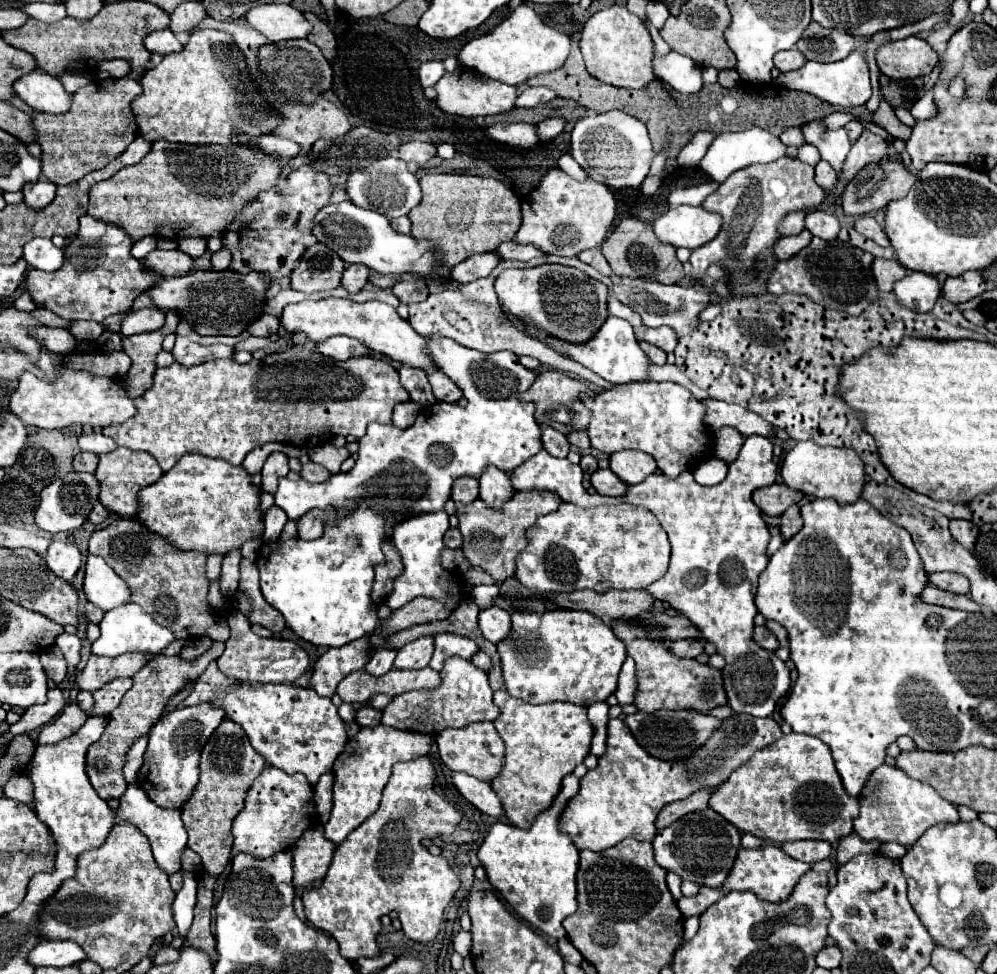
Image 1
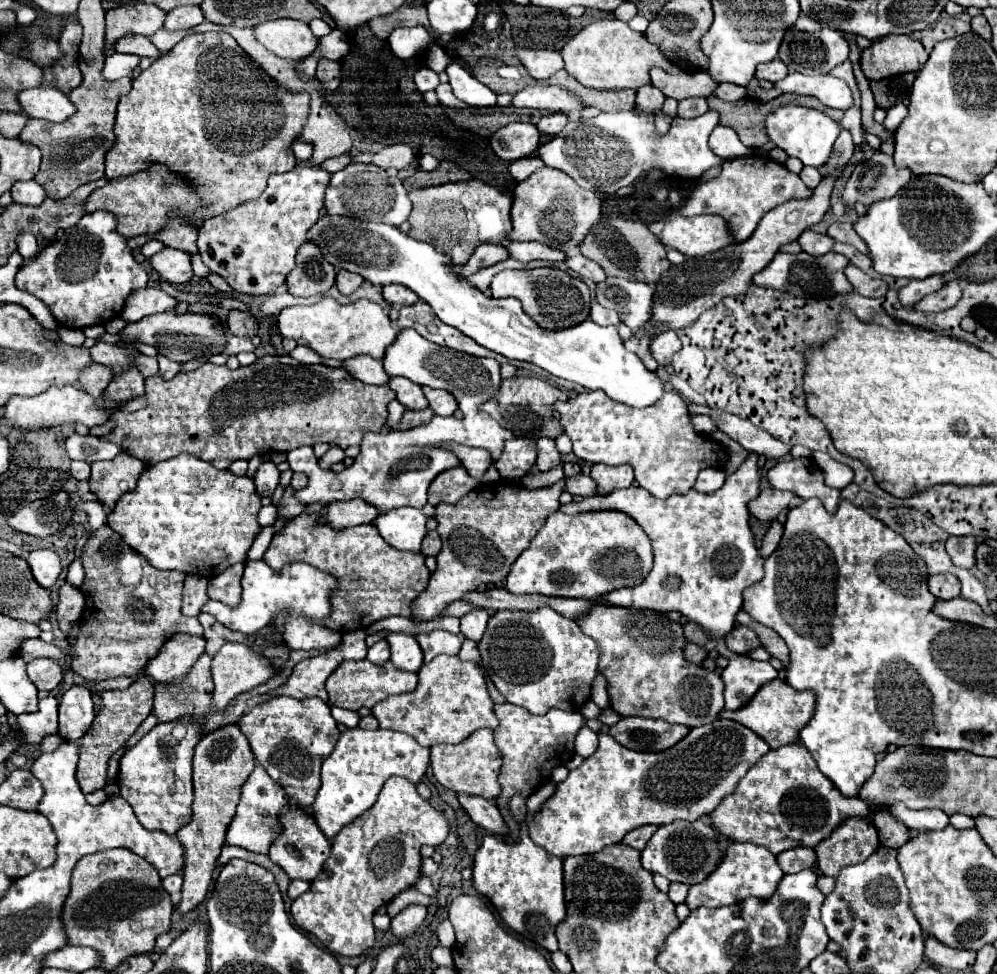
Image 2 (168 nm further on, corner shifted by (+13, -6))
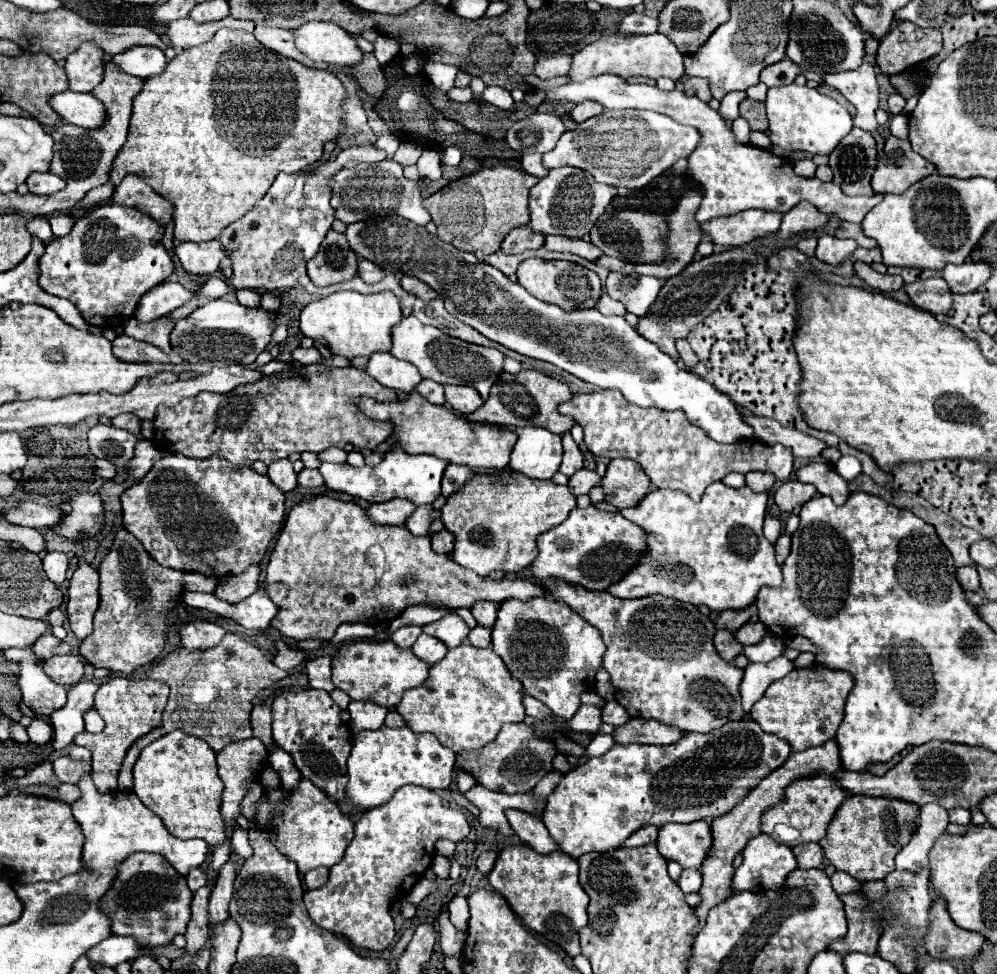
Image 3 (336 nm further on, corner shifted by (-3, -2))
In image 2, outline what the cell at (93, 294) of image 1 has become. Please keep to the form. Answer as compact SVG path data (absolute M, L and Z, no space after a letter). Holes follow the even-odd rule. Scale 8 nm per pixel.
M98 210L64 230L64 234L42 248L40 256L26 262L16 274L16 286L40 298L66 328L86 328L120 316L130 292L146 288L146 268L136 262L126 238L116 230L116 216Z

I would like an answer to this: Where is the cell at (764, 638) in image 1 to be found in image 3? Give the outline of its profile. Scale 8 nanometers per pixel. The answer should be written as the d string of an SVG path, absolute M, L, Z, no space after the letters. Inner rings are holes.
M758 620L758 622L746 622L746 624L734 634L734 638L736 638L740 644L748 646L748 644L758 644L758 642L764 638L764 634L766 634L766 626Z

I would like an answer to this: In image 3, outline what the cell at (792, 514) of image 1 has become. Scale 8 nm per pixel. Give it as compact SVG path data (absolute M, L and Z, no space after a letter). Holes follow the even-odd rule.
M780 534L774 546L776 546L776 560L778 564L782 564L790 554L790 534Z

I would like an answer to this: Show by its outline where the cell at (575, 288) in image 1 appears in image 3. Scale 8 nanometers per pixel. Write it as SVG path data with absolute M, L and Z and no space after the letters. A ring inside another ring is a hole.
M528 258L518 266L516 272L518 284L524 286L532 296L556 304L562 310L584 310L584 308L596 308L600 300L600 278L596 272L564 260L540 260L540 258Z

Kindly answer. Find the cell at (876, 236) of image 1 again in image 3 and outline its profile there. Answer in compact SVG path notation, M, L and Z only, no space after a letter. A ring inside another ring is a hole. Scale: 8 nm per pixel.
M842 222L842 226L836 230L836 236L838 238L854 238L858 242L858 246L864 246L864 248L876 248L876 240L868 238L862 230L860 224L850 224L850 222Z

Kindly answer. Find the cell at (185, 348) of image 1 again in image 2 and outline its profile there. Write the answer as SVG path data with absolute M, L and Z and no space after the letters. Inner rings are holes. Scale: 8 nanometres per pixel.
M158 356L158 362L160 362L160 378L164 380L172 380L178 372L180 372L180 364L178 362L172 362L168 360L166 356Z

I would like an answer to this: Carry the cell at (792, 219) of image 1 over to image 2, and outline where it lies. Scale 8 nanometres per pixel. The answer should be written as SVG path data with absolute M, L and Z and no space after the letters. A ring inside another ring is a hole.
M834 176L824 178L820 182L820 186L814 190L812 198L790 200L790 202L780 204L774 210L770 210L758 222L758 228L754 230L750 240L738 242L738 244L730 244L726 248L720 248L720 250L716 250L712 254L706 254L706 256L700 256L700 258L688 258L680 266L670 266L660 276L660 280L656 282L652 318L648 320L648 326L644 326L644 330L638 330L632 338L624 340L624 346L630 352L634 352L636 356L640 356L648 370L656 370L658 362L654 360L654 356L650 352L650 344L652 344L654 336L648 330L678 330L678 328L686 328L704 310L716 306L722 298L746 292L746 288L750 286L752 276L768 266L768 262L774 258L774 254L778 252L780 246L798 240L798 236L806 228L810 228L812 224L818 224L822 220L822 216L826 214L826 210L830 206L830 192L834 188L834 180L836 180Z

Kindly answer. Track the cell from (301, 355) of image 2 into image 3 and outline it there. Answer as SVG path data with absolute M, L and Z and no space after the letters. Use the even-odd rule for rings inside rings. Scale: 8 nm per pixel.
M296 348L294 352L292 352L292 356L294 356L294 360L298 360L300 364L316 364L316 362L320 362L322 360L322 354L320 354L320 350L318 348Z

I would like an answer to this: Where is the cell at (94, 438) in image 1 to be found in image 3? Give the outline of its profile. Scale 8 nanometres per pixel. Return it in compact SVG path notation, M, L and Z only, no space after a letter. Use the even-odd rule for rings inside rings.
M96 424L88 430L90 452L96 458L104 458L112 462L116 468L122 468L134 456L136 442L138 438L132 432L114 426Z

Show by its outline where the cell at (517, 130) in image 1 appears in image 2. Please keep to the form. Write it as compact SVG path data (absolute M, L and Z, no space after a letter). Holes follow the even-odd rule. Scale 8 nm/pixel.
M512 122L494 132L490 146L502 160L518 160L532 156L540 144L540 132L530 122Z

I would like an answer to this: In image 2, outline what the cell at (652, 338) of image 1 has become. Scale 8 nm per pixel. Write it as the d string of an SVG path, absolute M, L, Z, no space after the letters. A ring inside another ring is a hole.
M664 332L664 334L658 334L652 342L652 356L656 358L658 364L662 366L668 366L672 362L672 356L680 350L680 340L676 336L676 332Z

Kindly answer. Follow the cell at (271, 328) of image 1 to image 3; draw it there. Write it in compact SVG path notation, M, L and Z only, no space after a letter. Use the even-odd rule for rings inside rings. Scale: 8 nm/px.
M250 288L238 290L238 292L236 292L236 298L238 298L238 302L240 302L242 306L246 306L246 308L258 308L258 306L260 306L260 294L254 292L254 290L250 290Z

